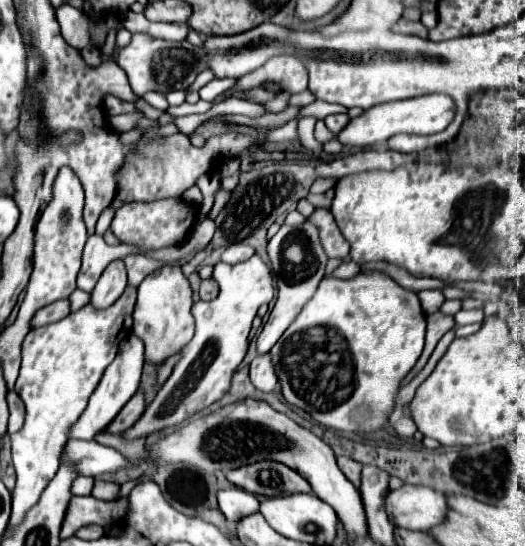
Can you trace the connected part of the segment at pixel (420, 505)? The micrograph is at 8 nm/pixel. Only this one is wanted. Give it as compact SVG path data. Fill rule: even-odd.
M405 484L399 490L391 490L385 498L389 520L395 526L411 530L431 530L447 518L447 496L429 486Z

